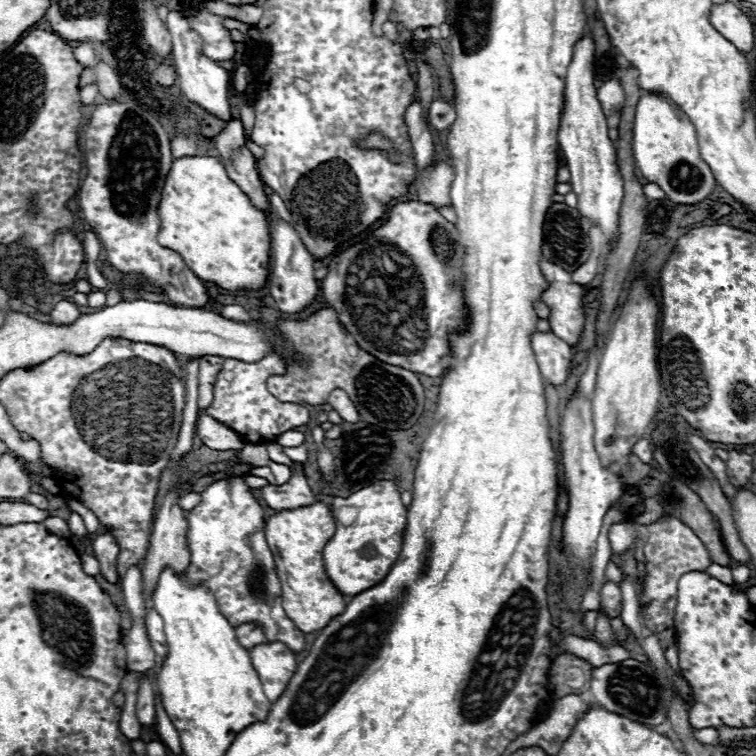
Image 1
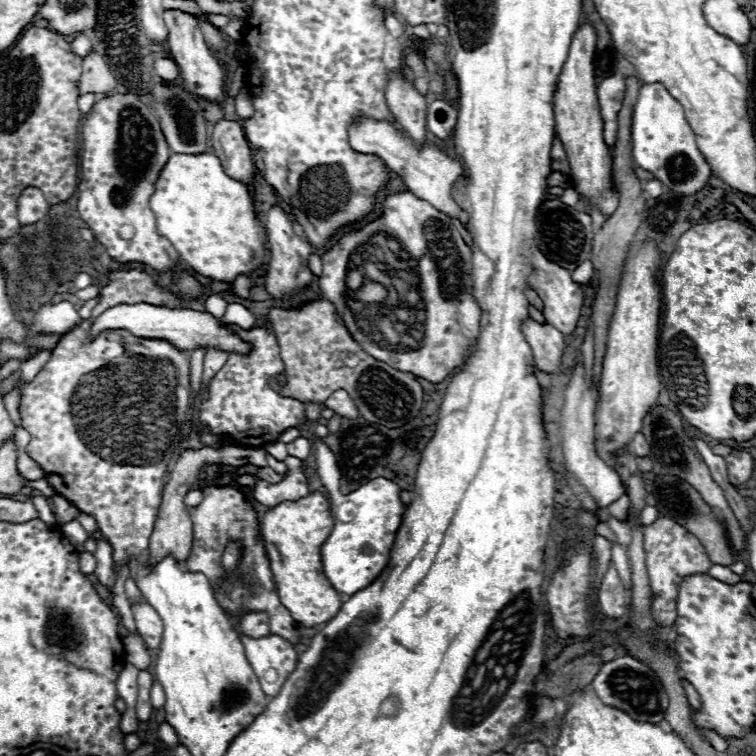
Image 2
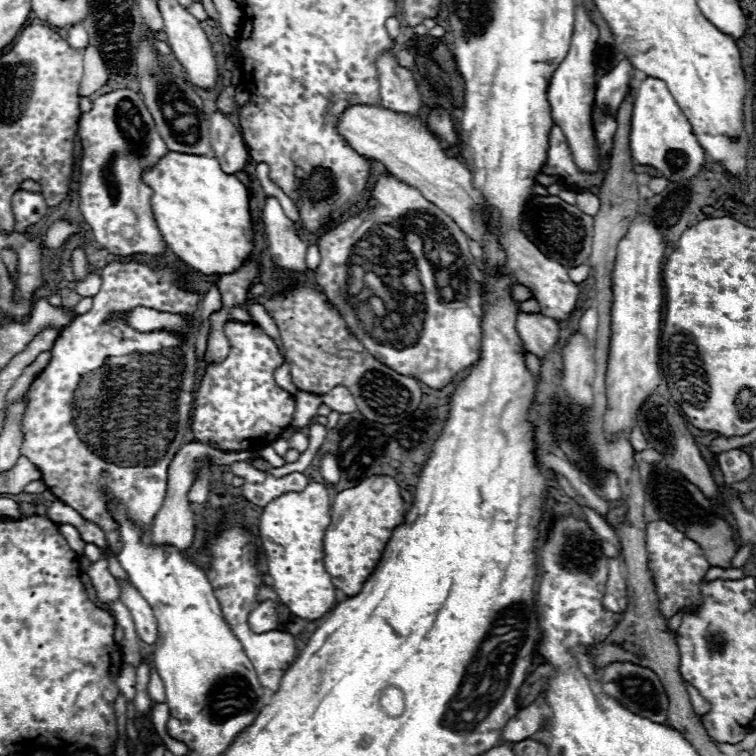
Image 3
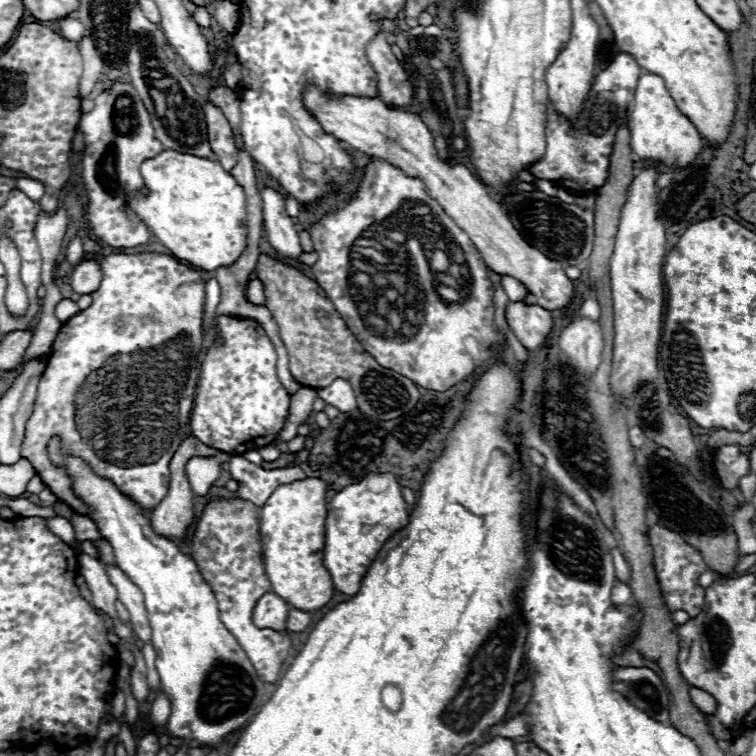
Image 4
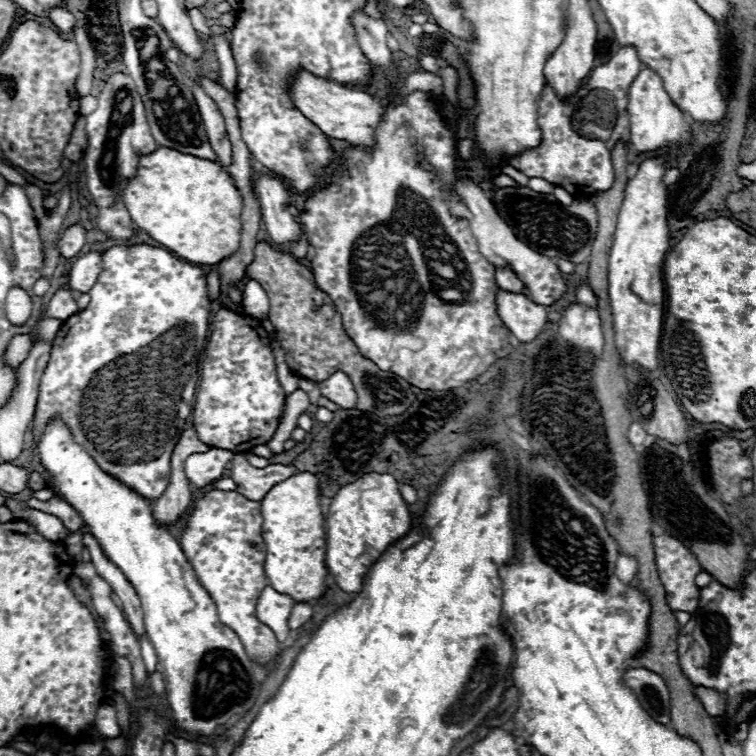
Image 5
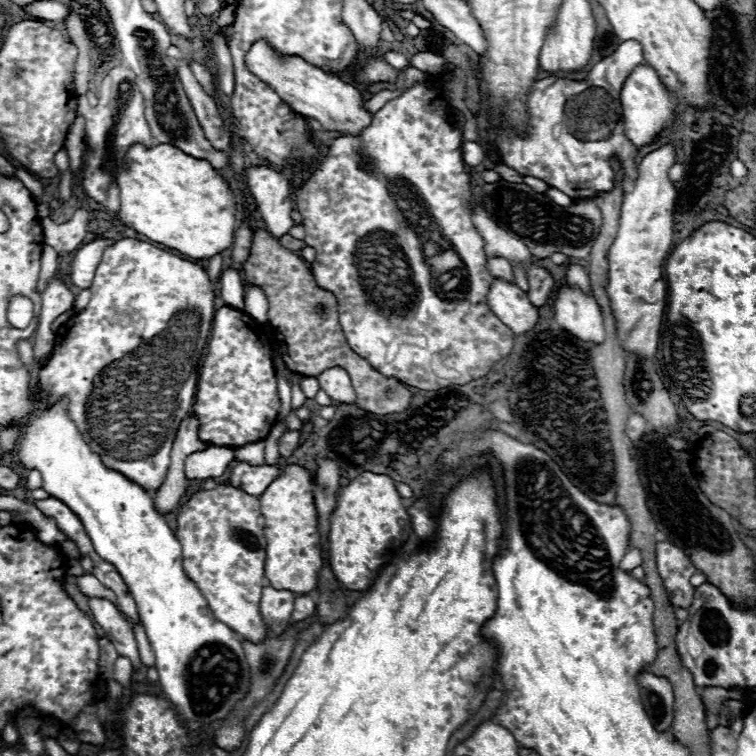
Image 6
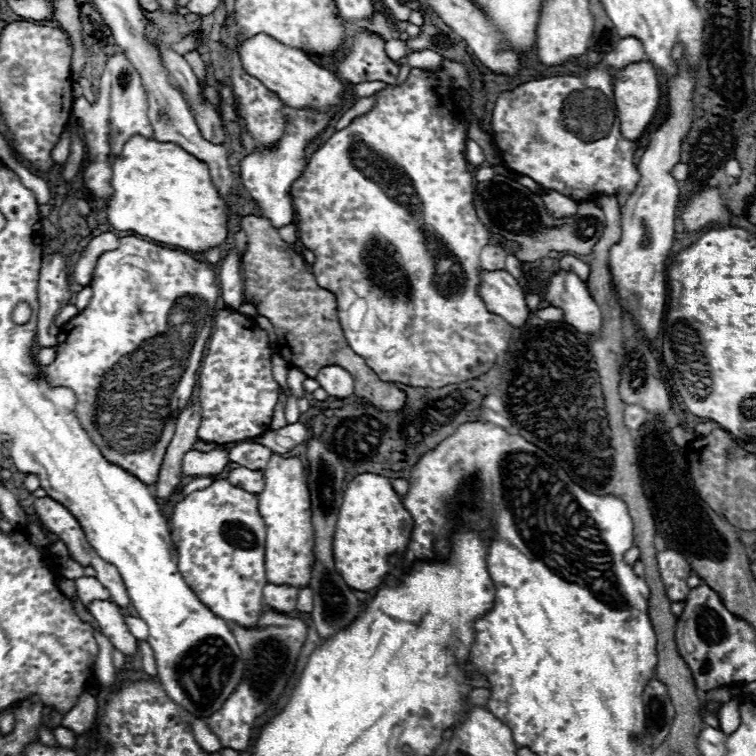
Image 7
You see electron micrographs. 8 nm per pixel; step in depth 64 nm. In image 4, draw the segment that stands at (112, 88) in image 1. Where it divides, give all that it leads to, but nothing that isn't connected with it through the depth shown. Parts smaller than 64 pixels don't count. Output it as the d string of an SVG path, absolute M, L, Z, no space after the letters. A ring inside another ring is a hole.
M86 36L80 40L80 54L82 54L82 78L78 84L78 92L80 92L80 98L86 98L100 78L102 60L100 60L92 40Z

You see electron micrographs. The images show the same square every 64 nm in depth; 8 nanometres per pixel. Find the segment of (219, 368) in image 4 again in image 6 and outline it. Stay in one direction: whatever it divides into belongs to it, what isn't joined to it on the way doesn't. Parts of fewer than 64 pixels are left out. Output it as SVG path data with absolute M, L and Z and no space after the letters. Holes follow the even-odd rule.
M228 306L216 310L194 398L194 412L200 420L200 440L216 446L242 446L248 442L264 440L276 422L278 406L278 380L272 362L272 348L260 340L256 328L252 328L250 322L246 324L240 320L240 310Z

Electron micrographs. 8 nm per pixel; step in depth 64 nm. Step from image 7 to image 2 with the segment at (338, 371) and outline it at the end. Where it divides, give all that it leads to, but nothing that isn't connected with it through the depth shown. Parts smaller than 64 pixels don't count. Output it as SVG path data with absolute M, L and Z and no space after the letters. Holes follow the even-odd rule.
M336 390L336 392L332 392L330 396L328 396L328 400L324 402L324 406L326 408L330 408L330 410L334 410L336 414L340 414L340 416L346 416L346 418L356 418L358 416L358 410L356 410L356 406L354 406L354 400L348 396L348 392L346 390Z

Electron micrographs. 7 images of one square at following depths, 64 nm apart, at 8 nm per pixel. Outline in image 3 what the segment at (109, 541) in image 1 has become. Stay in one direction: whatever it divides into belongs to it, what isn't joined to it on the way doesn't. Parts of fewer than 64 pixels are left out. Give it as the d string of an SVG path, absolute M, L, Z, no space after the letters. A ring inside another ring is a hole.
M102 556L98 562L90 564L86 570L84 570L90 580L92 580L92 586L96 590L96 598L98 602L106 604L106 606L112 606L112 602L118 598L120 590L118 590L118 584L116 584L116 578L108 572L108 562L106 558Z

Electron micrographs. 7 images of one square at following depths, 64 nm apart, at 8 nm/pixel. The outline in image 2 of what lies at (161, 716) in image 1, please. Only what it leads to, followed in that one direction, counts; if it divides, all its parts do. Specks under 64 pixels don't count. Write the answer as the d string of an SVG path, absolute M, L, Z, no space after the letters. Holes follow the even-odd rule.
M158 680L152 682L152 688L150 688L150 700L152 700L152 704L154 704L156 710L164 706L164 690L162 690L162 686L160 686ZM164 722L164 724L160 724L160 728L158 728L158 736L168 744L168 746L176 746L178 744L178 738L176 738L176 732Z

